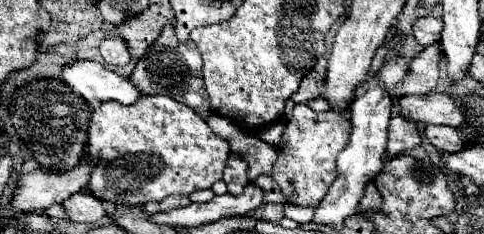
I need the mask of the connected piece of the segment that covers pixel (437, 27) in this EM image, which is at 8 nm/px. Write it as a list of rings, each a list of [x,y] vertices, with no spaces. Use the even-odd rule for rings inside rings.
[[[421,16],[413,24],[413,36],[421,46],[431,46],[439,42],[443,30],[443,20],[435,16]]]

